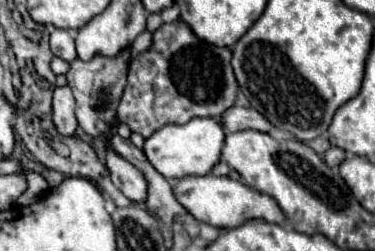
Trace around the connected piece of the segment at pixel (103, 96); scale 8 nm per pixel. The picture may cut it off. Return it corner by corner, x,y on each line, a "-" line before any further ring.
130,47
122,49
116,57
92,57
92,61
74,59
70,63
70,71
66,73
68,85
76,99
76,119
86,135
94,139
108,139
108,133
114,131
116,123
116,107
124,93
126,77
130,63

